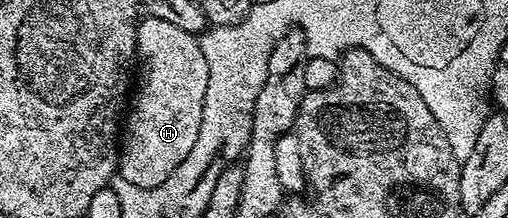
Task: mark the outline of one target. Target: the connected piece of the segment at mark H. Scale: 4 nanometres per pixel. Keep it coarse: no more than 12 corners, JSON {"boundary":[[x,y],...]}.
{"boundary":[[140,22],[143,86],[117,173],[155,189],[197,143],[209,63],[192,34]]}

